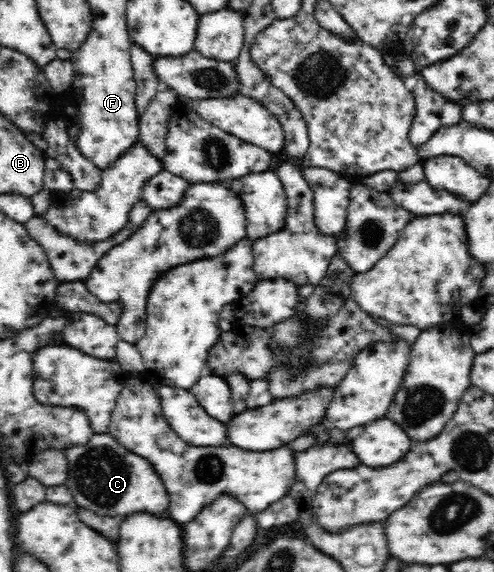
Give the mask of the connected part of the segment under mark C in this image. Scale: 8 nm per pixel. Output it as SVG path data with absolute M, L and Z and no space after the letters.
M94 432L86 445L69 447L64 453L69 467L69 478L65 485L71 491L75 506L97 512L99 516L121 519L137 513L158 517L167 515L169 497L151 463L127 451L109 432Z

